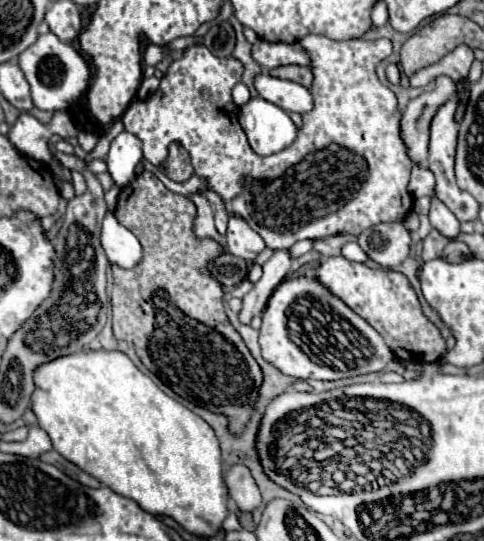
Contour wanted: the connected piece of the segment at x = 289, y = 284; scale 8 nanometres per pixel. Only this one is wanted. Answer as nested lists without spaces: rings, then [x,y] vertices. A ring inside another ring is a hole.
[[[316,276],[286,278],[270,296],[260,326],[260,346],[266,362],[300,380],[340,380],[380,372],[394,360],[382,336]]]

